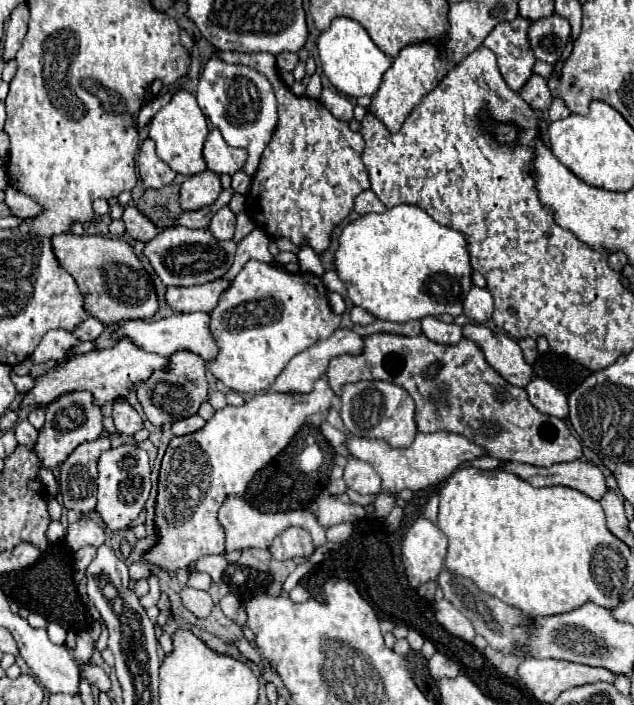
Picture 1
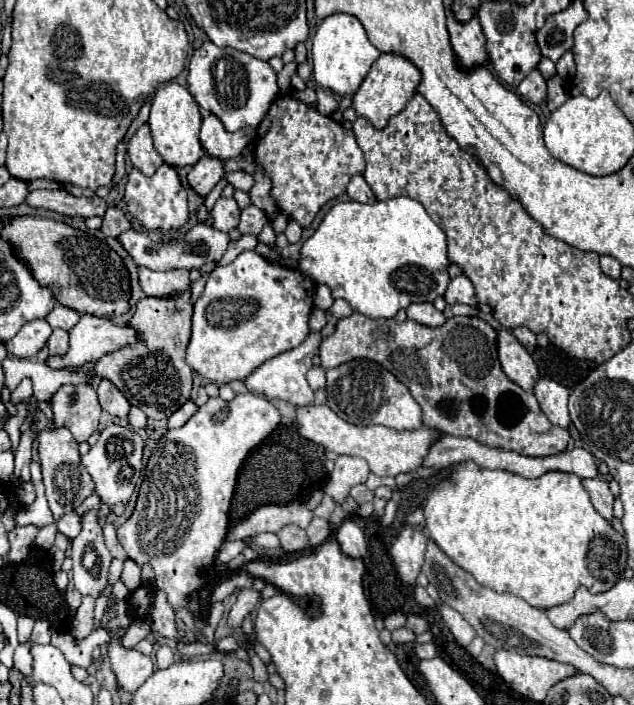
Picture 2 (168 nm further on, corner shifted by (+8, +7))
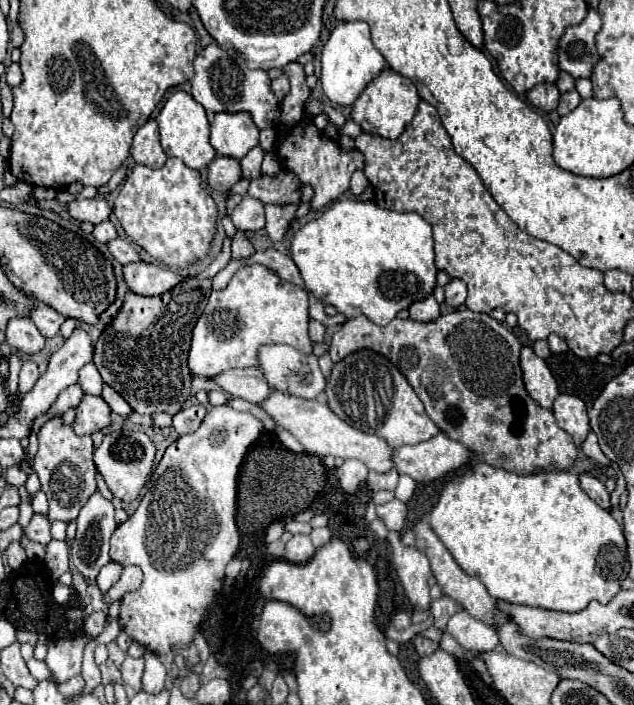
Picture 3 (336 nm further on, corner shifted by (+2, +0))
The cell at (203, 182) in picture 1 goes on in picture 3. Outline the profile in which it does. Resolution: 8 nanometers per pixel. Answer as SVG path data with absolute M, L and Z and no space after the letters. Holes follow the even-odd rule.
M216 156L208 166L208 184L212 190L226 192L242 178L240 162L228 156Z

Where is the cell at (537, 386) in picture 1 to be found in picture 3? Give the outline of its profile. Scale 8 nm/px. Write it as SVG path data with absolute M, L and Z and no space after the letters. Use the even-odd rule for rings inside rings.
M562 394L556 398L552 412L556 416L558 426L566 430L574 438L574 444L580 448L590 432L590 418L586 412L586 404L578 396Z

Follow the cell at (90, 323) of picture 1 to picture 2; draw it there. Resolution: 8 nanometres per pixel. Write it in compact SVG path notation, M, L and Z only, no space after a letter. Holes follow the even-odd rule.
M56 305L56 307L48 313L46 321L48 321L52 327L60 327L60 329L64 329L64 331L70 331L72 325L76 325L76 321L80 321L80 313L76 313L74 309L68 309L68 307L64 307L64 305Z

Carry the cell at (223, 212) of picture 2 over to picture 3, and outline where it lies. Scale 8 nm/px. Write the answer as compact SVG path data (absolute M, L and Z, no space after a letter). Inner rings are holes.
M244 196L242 202L234 208L234 212L230 214L234 226L242 232L248 230L260 230L266 224L266 216L264 216L264 202L252 196Z

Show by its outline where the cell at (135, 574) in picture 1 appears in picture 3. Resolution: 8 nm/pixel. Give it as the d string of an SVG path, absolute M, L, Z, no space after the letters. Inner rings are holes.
M108 562L108 564L102 566L100 572L98 572L98 578L96 578L98 588L100 588L102 592L106 592L106 590L120 578L120 574L122 574L122 566L118 566L118 564L114 564L114 562Z

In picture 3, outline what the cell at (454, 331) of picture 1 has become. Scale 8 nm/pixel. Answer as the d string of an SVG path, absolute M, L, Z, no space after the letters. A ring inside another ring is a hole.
M428 296L426 300L420 300L420 302L410 304L408 312L410 312L410 318L412 320L430 322L430 320L436 320L440 316L440 304L434 300L434 296Z

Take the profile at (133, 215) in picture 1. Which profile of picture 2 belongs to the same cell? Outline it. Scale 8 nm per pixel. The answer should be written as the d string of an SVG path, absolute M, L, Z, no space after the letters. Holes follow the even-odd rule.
M110 207L106 213L104 213L104 223L102 223L102 233L106 237L118 237L120 233L128 231L132 227L132 223L126 219L124 211L118 209L118 207Z

